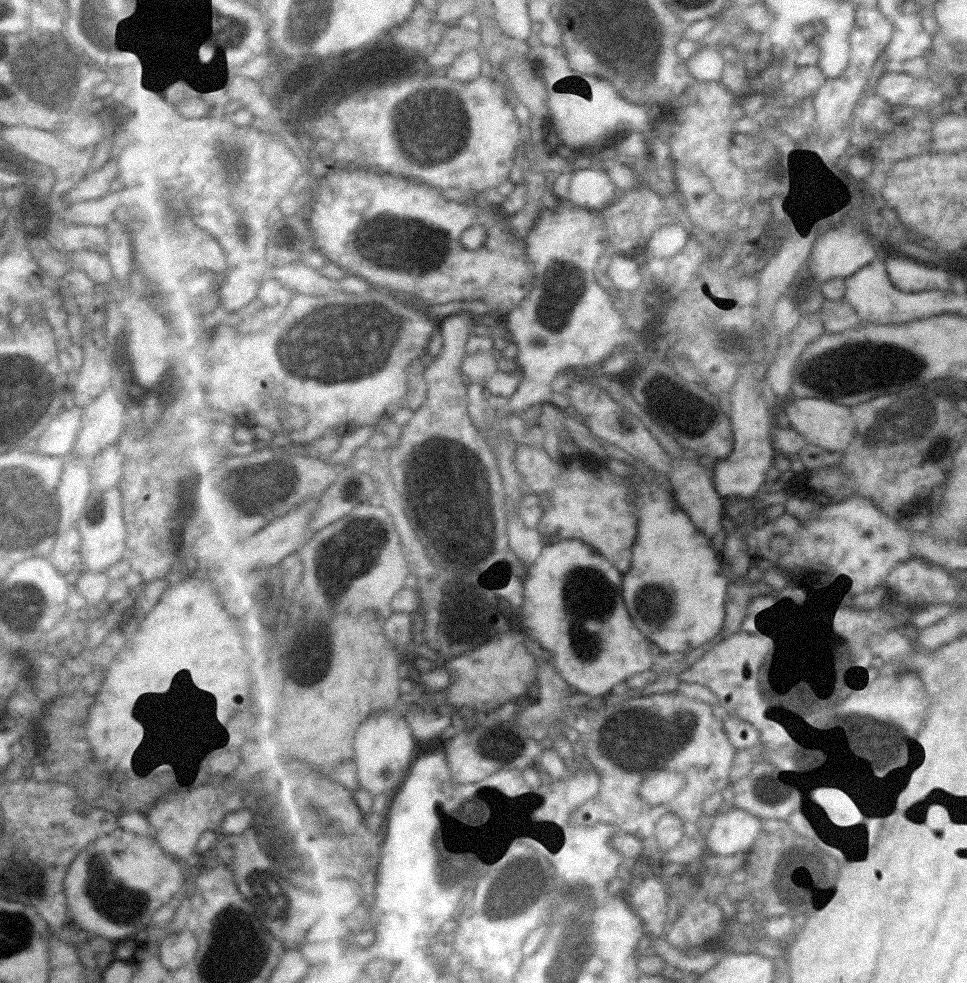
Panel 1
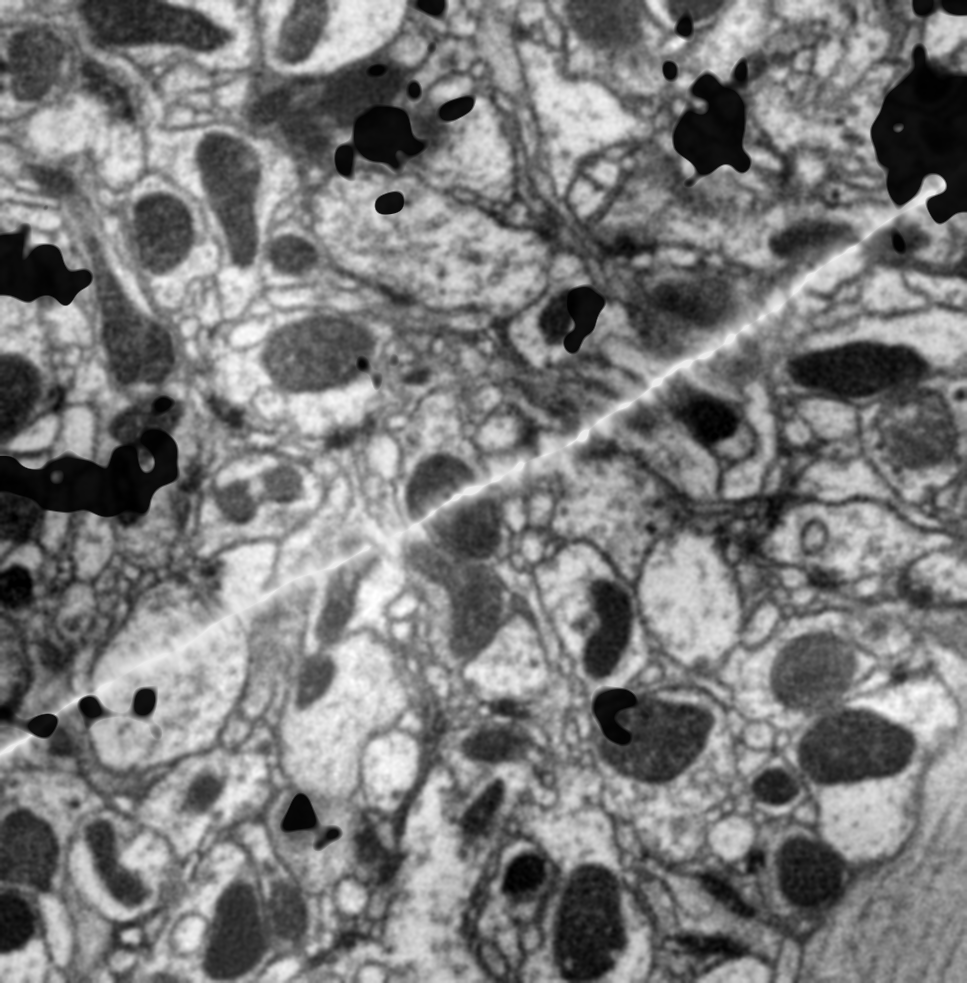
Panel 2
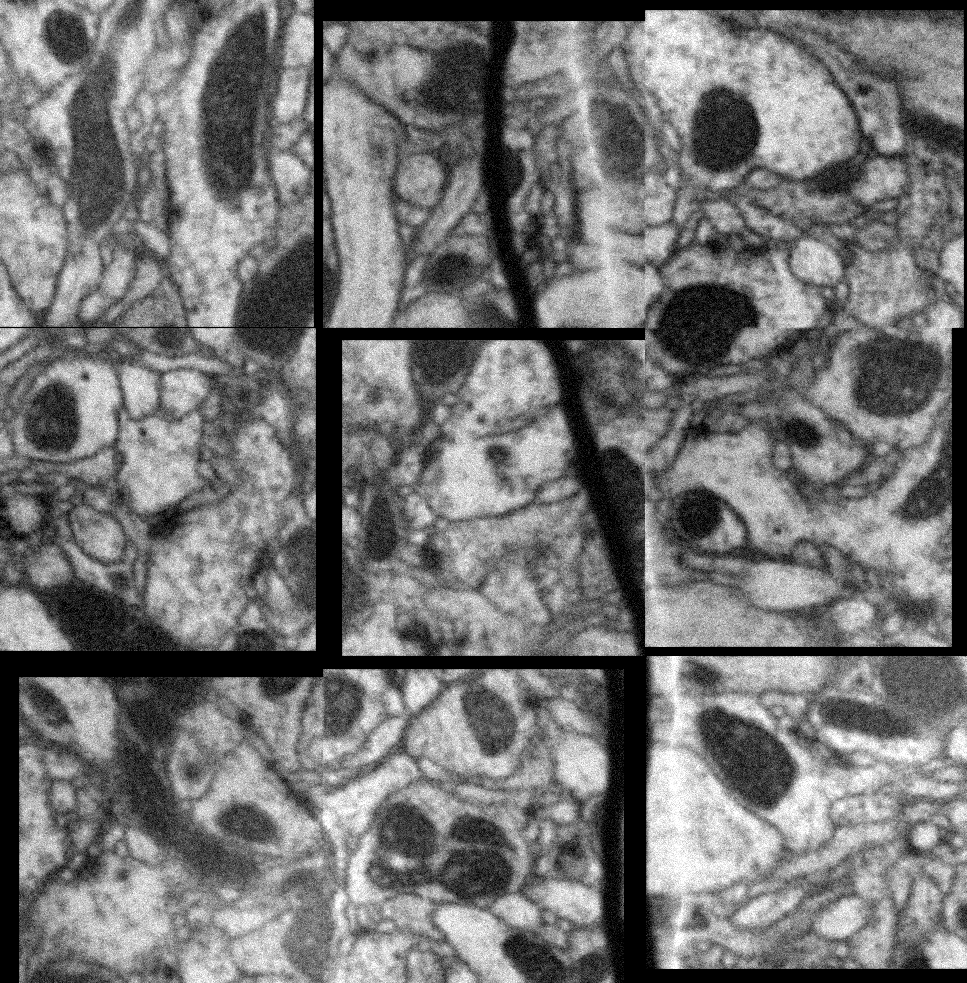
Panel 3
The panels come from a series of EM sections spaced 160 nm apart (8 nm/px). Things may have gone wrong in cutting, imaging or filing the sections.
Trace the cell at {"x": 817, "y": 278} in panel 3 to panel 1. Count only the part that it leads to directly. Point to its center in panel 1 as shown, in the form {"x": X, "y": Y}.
{"x": 734, "y": 832}

